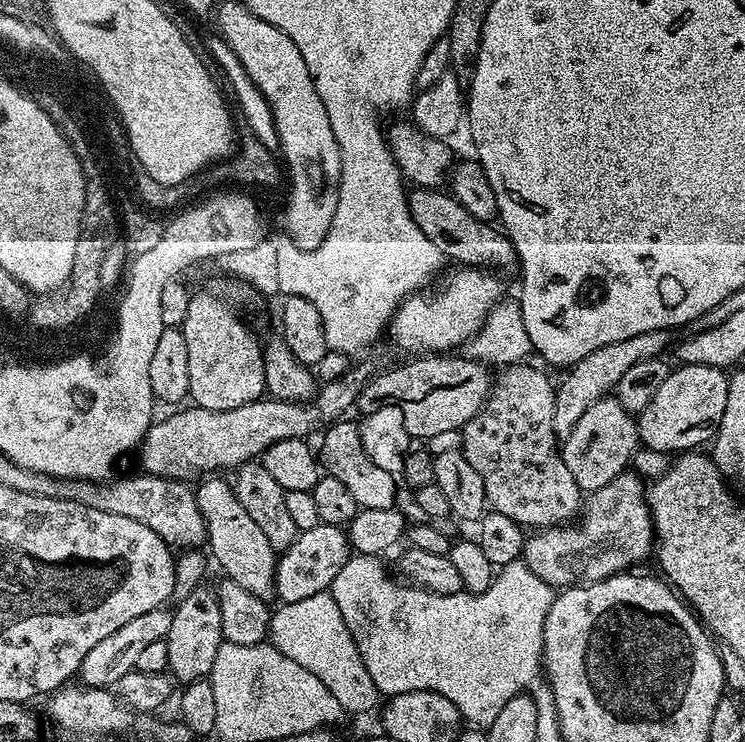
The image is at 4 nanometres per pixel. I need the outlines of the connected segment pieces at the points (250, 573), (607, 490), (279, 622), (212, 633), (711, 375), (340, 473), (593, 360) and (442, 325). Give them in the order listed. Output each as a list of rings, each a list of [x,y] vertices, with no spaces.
[[[216,474],[209,475],[207,478],[201,479],[194,488],[198,510],[201,511],[202,518],[205,520],[207,547],[212,547],[212,556],[216,559],[217,566],[224,571],[223,575],[227,579],[238,582],[238,586],[242,586],[242,590],[250,590],[250,594],[267,601],[276,591],[278,553],[270,546],[266,534],[262,534],[262,529],[254,523],[254,518],[250,518],[250,513],[243,508],[242,502],[238,502],[235,487],[229,481],[227,484],[226,481],[220,479],[224,478]]]
[[[626,470],[618,478],[614,478],[614,482],[606,482],[606,486],[602,486],[597,492],[591,493],[587,497],[586,503],[582,508],[582,515],[579,517],[580,528],[576,525],[576,522],[569,522],[566,524],[559,525],[555,528],[542,528],[533,531],[531,535],[524,541],[524,548],[522,553],[522,559],[524,565],[531,570],[534,574],[538,574],[538,578],[542,578],[542,582],[546,582],[550,585],[553,590],[563,590],[566,588],[575,588],[582,584],[593,584],[599,580],[605,580],[611,576],[617,574],[627,573],[635,564],[640,564],[648,555],[653,555],[654,552],[654,525],[652,523],[652,513],[648,510],[648,498],[646,495],[646,484],[643,484],[638,477],[632,473],[632,470]]]
[[[329,591],[310,595],[301,602],[283,604],[278,610],[272,612],[268,624],[269,643],[285,654],[286,658],[293,659],[298,666],[303,666],[310,674],[314,674],[337,699],[343,713],[364,714],[377,702],[379,705],[379,692],[367,673],[345,618]]]
[[[201,586],[190,590],[172,612],[168,642],[168,672],[177,681],[203,680],[211,673],[214,657],[225,643],[222,634],[222,610],[218,606],[215,587]]]
[[[680,364],[669,371],[650,406],[638,414],[640,443],[652,452],[683,454],[707,445],[726,414],[729,373],[709,364]]]
[[[341,418],[325,427],[324,441],[318,447],[318,456],[326,469],[327,475],[338,478],[338,482],[346,482],[346,490],[354,497],[357,509],[369,508],[382,510],[393,507],[396,501],[397,477],[391,472],[374,466],[366,450],[362,450],[360,429],[355,423],[351,424],[348,418]]]
[[[671,329],[662,331],[643,332],[634,335],[633,338],[623,339],[622,342],[608,343],[606,346],[599,347],[593,353],[582,358],[578,363],[573,364],[563,375],[565,376],[562,384],[557,385],[554,406],[554,430],[559,441],[565,440],[570,436],[570,431],[576,422],[598,400],[605,399],[622,380],[622,375],[630,370],[631,366],[649,360],[652,357],[661,357],[664,351],[671,349],[676,338]]]
[[[456,266],[451,270],[453,272],[449,274],[445,288],[440,288],[437,292],[424,290],[400,303],[400,308],[392,315],[386,329],[387,339],[392,339],[394,347],[401,348],[404,352],[412,352],[408,354],[444,354],[449,350],[459,349],[456,348],[459,344],[460,347],[467,345],[468,341],[482,330],[486,318],[505,295],[504,288],[500,285],[501,277],[482,268]]]

